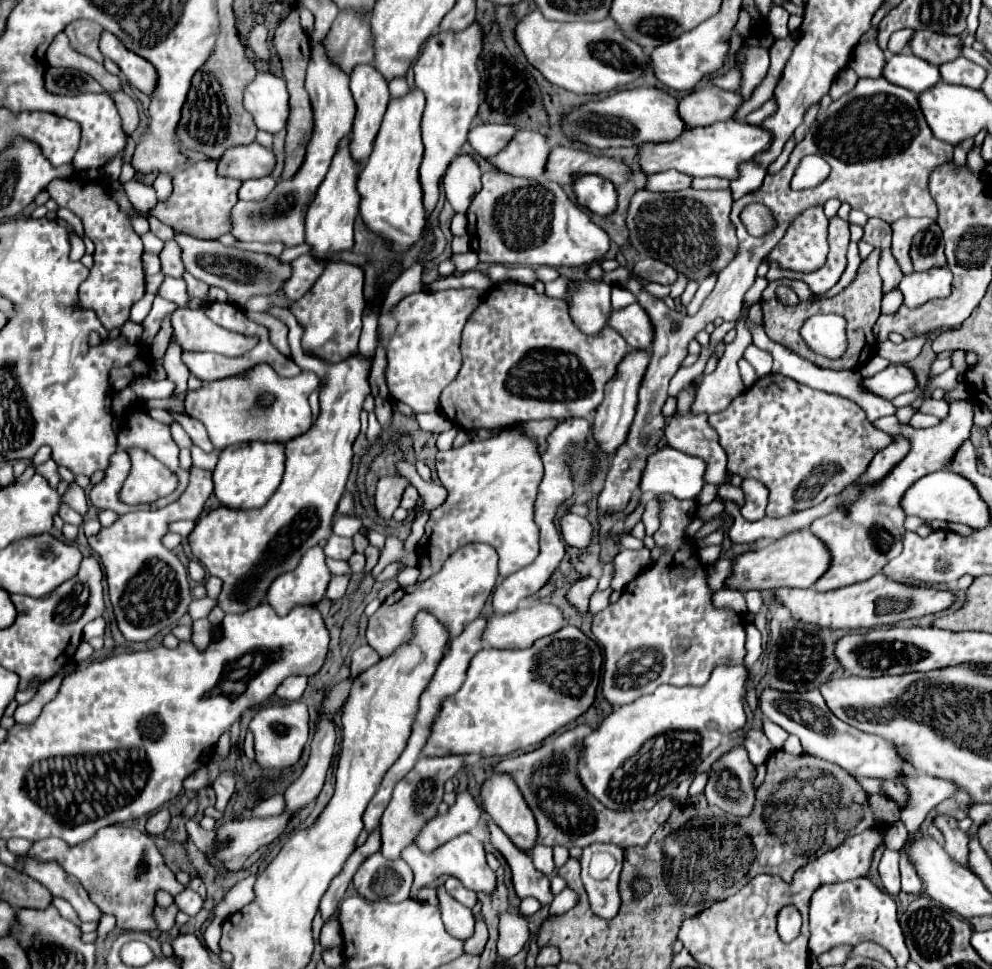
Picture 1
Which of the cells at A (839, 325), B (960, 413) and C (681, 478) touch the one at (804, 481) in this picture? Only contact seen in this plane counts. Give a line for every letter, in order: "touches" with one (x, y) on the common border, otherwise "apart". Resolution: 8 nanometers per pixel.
A: apart
B: touches (882, 430)
C: apart

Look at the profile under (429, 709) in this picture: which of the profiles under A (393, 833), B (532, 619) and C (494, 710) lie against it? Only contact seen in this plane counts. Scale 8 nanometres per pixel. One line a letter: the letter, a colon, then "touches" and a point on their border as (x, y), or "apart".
A: touches (393, 788)
B: touches (482, 633)
C: touches (445, 698)

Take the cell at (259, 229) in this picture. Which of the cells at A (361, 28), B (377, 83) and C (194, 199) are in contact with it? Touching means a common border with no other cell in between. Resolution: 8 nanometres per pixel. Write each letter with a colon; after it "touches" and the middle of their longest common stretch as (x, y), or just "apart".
A: touches (333, 60)
B: touches (354, 104)
C: touches (229, 216)

